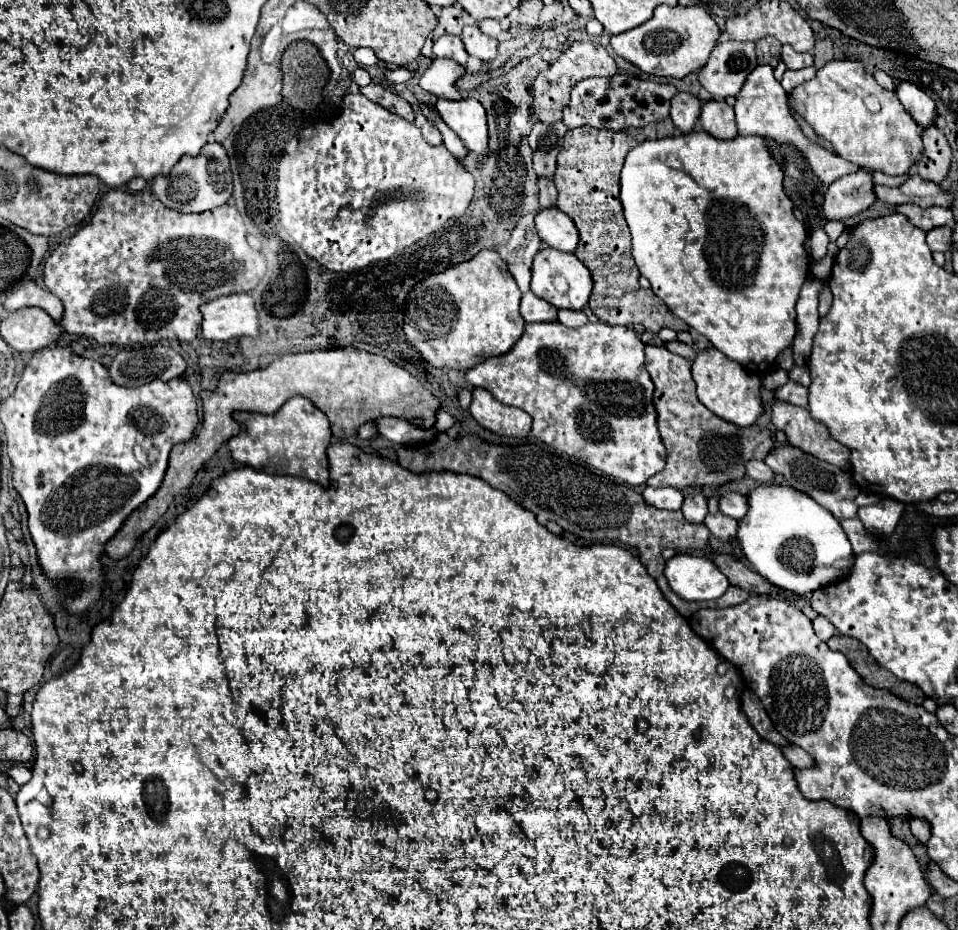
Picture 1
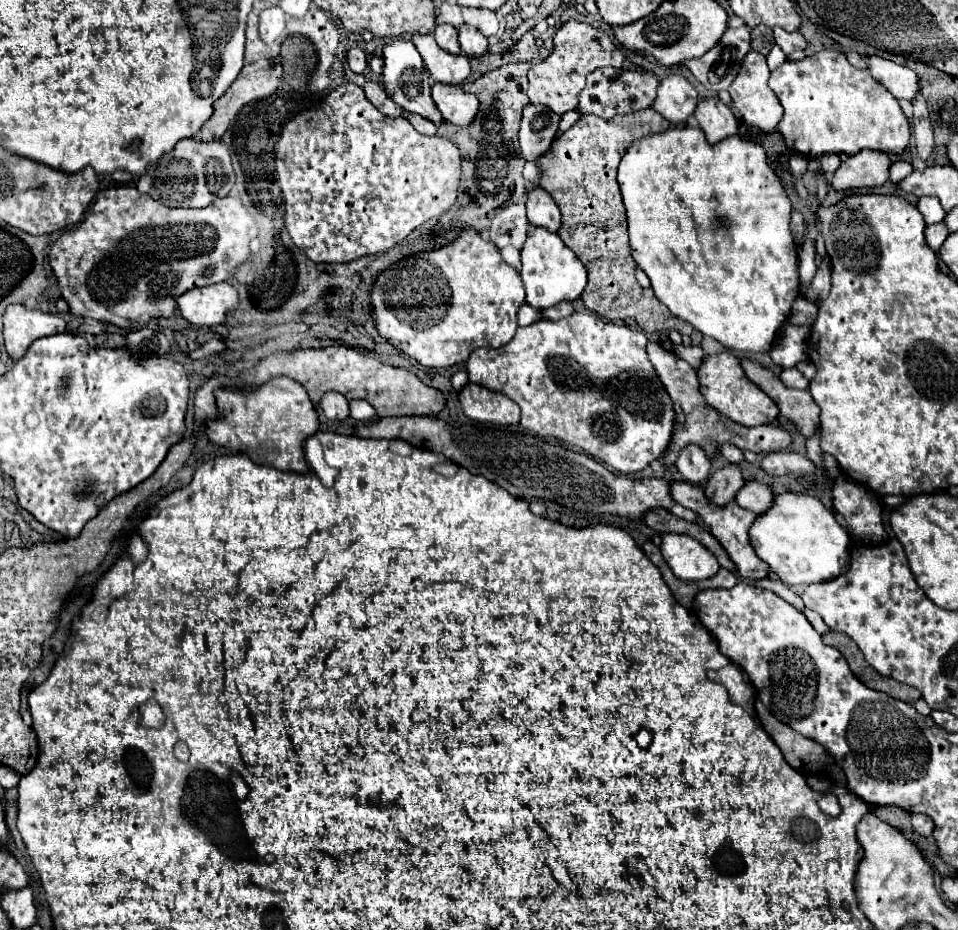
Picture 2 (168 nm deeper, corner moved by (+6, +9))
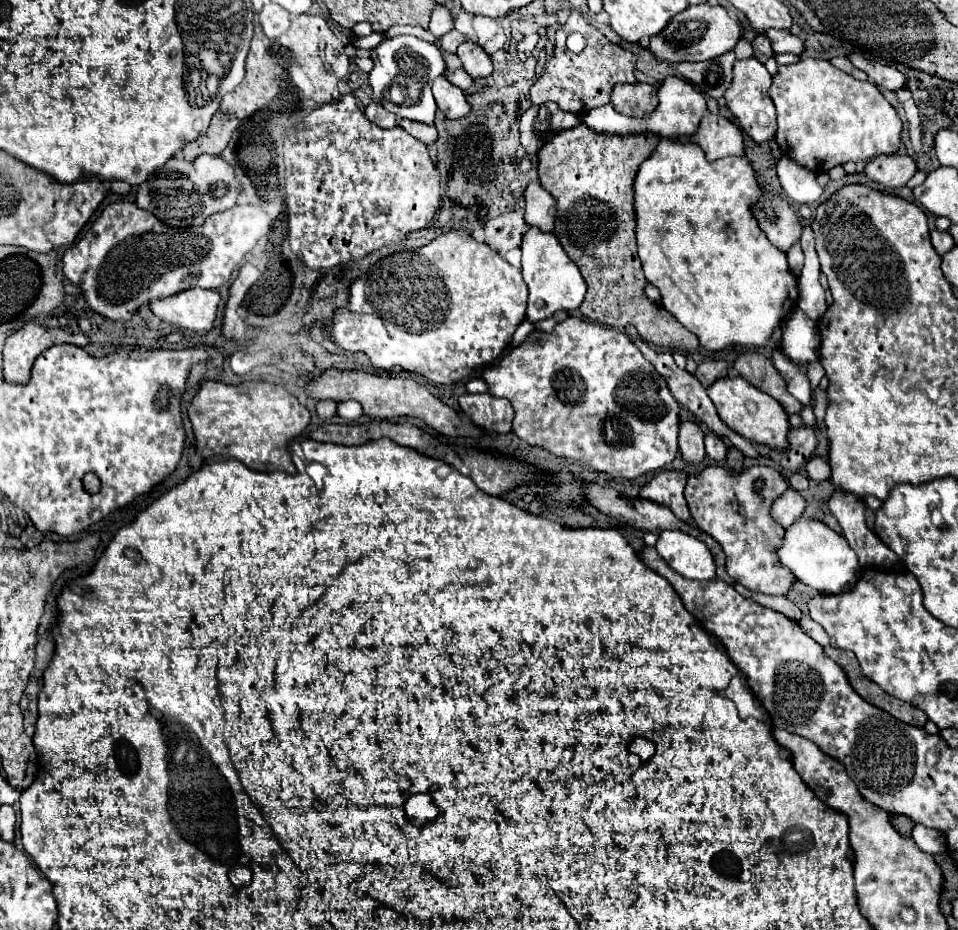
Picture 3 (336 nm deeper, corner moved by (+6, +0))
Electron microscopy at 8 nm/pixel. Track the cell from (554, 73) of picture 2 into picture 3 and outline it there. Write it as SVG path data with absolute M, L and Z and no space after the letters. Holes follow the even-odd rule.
M573 11L567 23L557 29L555 53L545 65L545 73L531 87L531 101L533 105L553 101L563 111L585 115L589 109L609 103L607 99L615 83L635 83L635 61L637 57L631 51L611 43L599 29L589 25L581 13Z

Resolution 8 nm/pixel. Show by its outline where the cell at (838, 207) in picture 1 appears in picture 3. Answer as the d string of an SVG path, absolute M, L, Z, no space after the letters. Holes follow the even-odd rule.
M879 155L865 165L863 175L883 187L903 187L915 171L917 165L909 155Z

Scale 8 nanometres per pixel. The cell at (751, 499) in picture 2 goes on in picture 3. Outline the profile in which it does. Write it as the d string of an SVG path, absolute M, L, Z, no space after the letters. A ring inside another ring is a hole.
M787 489L779 499L775 499L775 503L771 503L771 519L787 527L803 513L803 507L803 497L795 489Z

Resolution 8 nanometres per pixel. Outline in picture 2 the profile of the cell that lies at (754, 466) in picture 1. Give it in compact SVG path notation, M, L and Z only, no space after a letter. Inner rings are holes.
M723 444L719 450L721 450L723 458L729 460L729 462L735 462L735 464L743 462L743 452L741 452L737 446L733 446L733 444Z

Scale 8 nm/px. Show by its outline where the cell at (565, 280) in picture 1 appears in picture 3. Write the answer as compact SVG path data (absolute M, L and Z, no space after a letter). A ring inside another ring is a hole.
M531 227L521 243L523 251L523 281L529 287L529 303L527 303L527 319L531 323L549 319L557 311L573 311L581 305L585 297L585 281L577 269L577 265L563 251L553 233L543 233Z

